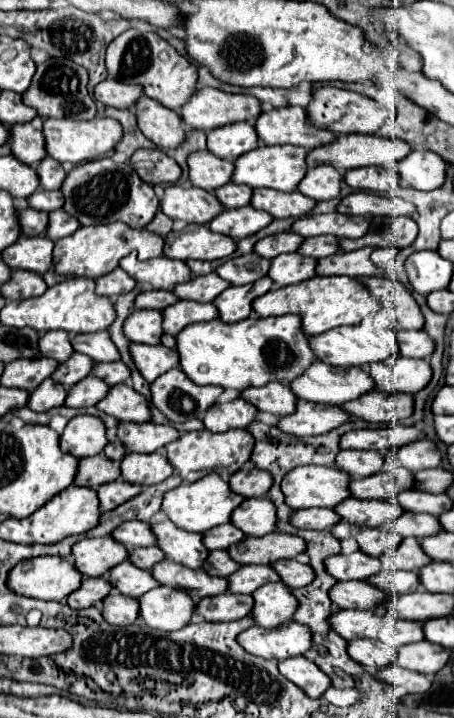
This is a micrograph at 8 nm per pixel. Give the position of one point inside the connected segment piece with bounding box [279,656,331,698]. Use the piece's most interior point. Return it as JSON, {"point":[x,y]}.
{"point":[299,670]}

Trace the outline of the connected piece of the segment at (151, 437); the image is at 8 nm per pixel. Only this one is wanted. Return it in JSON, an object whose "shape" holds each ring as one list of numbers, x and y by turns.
{"shape":[[119,422,117,436,125,448,139,454,151,454,169,442,173,442,179,432,169,424,153,424,153,422]]}

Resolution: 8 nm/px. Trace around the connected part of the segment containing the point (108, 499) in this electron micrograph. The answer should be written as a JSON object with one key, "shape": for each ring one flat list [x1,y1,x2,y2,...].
{"shape":[[115,480,115,482,109,482,109,484,101,484,97,488,99,508,101,508,101,512,113,510,117,504,127,502,129,498,137,496,139,492,141,492,141,486,127,484,127,482,121,482,121,480]]}

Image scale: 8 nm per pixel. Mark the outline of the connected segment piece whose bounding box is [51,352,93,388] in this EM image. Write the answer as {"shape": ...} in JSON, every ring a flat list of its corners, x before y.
{"shape":[[73,352,69,360,61,362,55,368,55,372,51,374,51,378,57,380,57,382,61,382,65,388,71,388,81,378,85,378,85,376,91,374,91,366,93,366,93,360,91,358,85,358,85,354]]}

